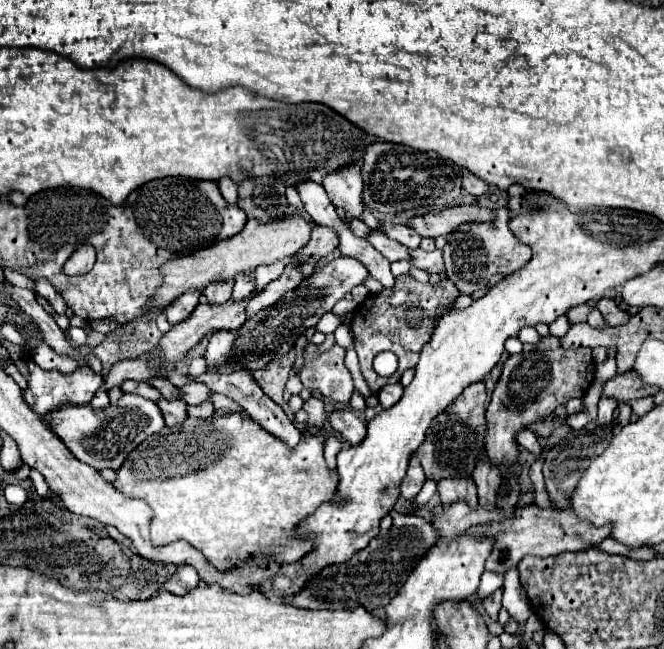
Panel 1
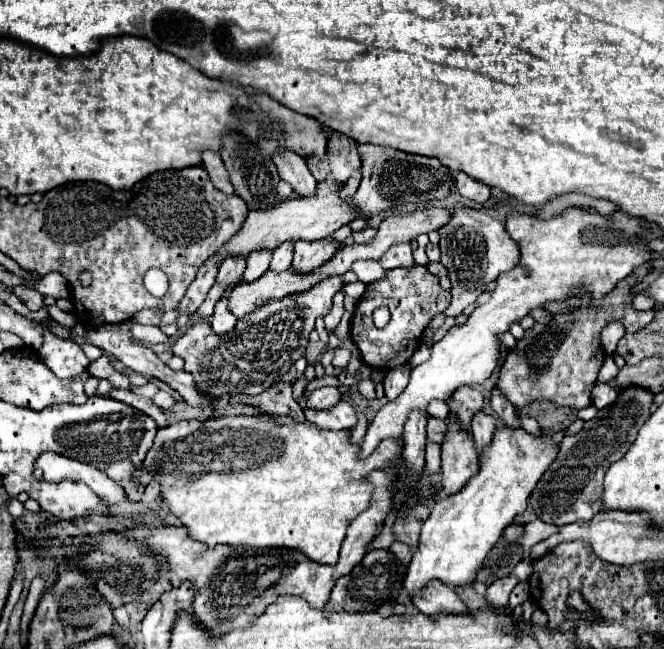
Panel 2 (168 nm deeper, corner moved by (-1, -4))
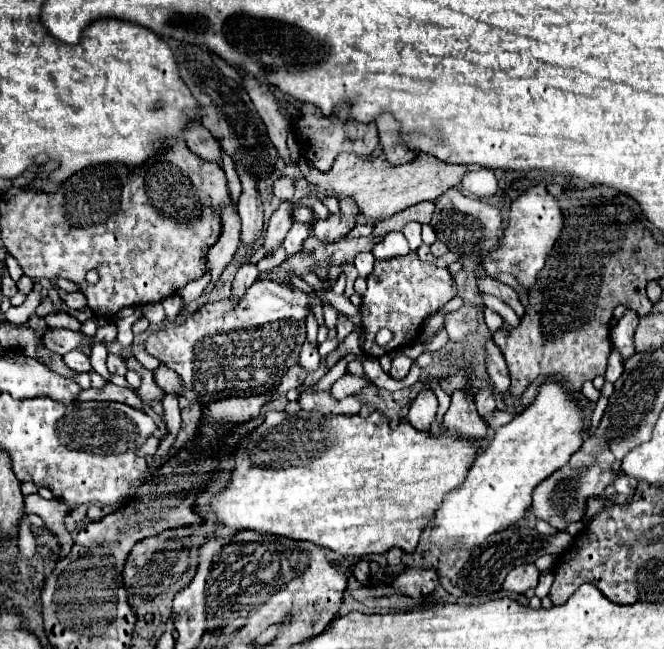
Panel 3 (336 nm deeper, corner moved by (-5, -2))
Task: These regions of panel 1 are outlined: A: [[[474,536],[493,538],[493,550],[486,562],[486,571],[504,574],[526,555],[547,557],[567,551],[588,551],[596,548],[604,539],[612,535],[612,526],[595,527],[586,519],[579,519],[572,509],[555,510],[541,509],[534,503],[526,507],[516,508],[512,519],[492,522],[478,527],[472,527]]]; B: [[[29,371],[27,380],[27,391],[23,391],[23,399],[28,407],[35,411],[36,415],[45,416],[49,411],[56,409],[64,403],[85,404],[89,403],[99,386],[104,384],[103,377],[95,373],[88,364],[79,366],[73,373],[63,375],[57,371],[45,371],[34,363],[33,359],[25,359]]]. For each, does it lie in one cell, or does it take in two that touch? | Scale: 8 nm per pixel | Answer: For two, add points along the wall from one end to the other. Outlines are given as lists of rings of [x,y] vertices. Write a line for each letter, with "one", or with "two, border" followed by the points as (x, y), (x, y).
A: one
B: one

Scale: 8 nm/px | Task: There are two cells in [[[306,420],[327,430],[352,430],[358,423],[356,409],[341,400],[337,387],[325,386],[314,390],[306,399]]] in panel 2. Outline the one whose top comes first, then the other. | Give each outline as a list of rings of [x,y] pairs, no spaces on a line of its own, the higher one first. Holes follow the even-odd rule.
[[[325,386],[314,390],[306,399],[306,408],[326,410],[331,409],[341,401],[341,393],[337,387]]]
[[[340,401],[331,409],[304,409],[306,420],[327,430],[352,430],[358,423],[356,409],[347,401]]]

